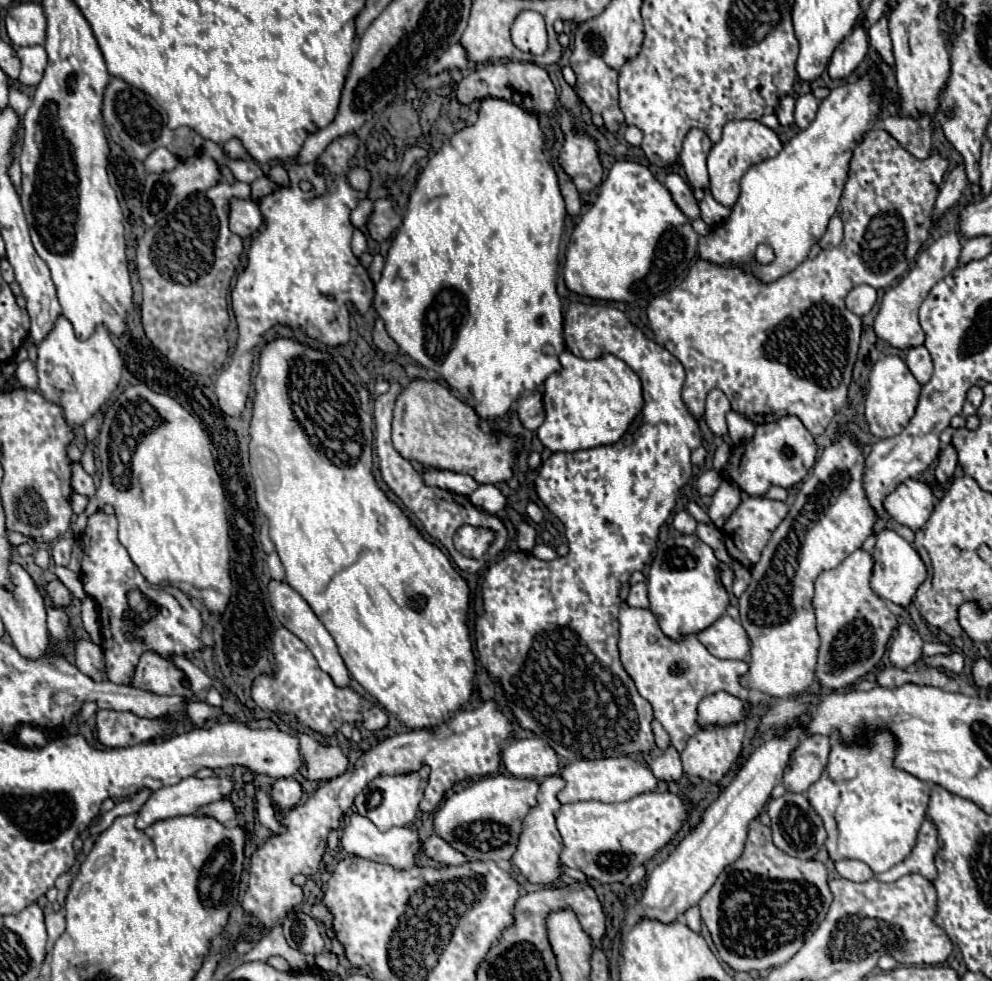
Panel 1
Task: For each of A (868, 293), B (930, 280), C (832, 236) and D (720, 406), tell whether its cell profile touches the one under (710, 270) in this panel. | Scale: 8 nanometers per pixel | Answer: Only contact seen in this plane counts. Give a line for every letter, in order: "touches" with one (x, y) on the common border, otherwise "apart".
A: touches (849, 291)
B: touches (908, 268)
C: touches (842, 233)
D: touches (723, 394)

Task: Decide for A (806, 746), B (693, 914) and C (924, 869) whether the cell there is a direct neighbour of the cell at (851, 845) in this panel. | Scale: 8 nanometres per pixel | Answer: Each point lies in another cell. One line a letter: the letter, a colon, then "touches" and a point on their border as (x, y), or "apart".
A: touches (823, 769)
B: apart
C: touches (908, 852)

